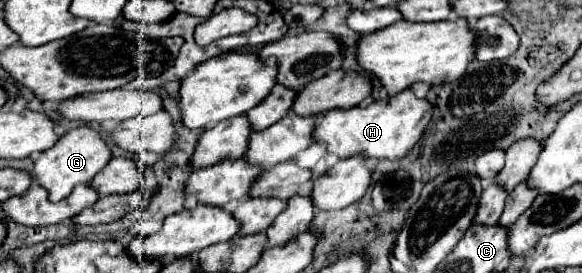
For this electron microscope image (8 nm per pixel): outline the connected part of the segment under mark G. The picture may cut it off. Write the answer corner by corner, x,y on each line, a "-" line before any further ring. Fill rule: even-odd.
76,127
72,131
68,131
66,135
60,137
60,141
50,147
48,151
42,151
40,157
34,161
34,171
32,175
36,177
36,181
40,185
44,185
50,193
50,201
60,201
64,197
70,195
70,191
78,185
78,183
90,183
92,177
102,171
102,167
106,167
108,159
112,157
110,147
106,145
106,141
102,139
102,135
88,127

